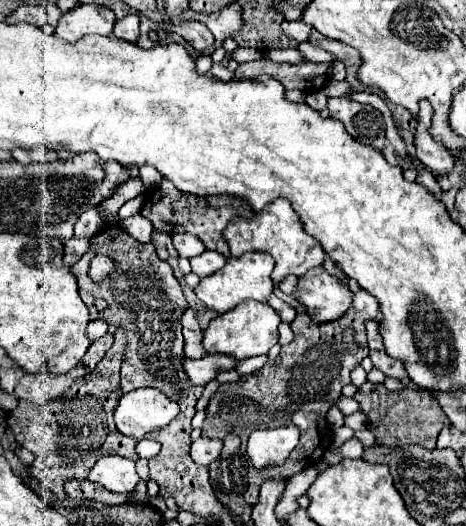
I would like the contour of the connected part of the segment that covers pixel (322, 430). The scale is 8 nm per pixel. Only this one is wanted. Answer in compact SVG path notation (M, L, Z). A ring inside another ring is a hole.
M353 288L353 306L333 322L319 324L309 314L297 314L291 322L295 338L291 344L281 346L279 358L269 360L259 372L243 374L233 384L221 384L211 396L207 406L207 418L203 422L203 436L225 438L235 432L243 444L249 434L257 428L269 426L297 426L301 430L301 440L293 448L289 462L289 478L303 468L315 466L331 444L331 428L327 428L327 410L333 408L341 396L341 388L351 382L351 370L361 364L367 356L367 334L365 320L381 318L377 298L373 298L363 288ZM347 326L353 326L357 336L351 350L341 342L341 334Z

